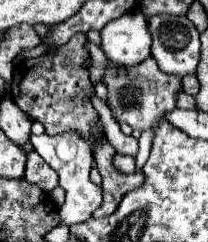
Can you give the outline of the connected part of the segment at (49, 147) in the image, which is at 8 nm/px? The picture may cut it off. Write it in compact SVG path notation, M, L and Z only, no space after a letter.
M65 131L59 135L31 135L33 149L59 173L59 185L65 189L65 203L59 207L59 221L61 225L73 225L87 221L95 209L102 203L102 189L91 183L89 169L93 167L89 145L85 145L85 139L79 137L79 131Z

